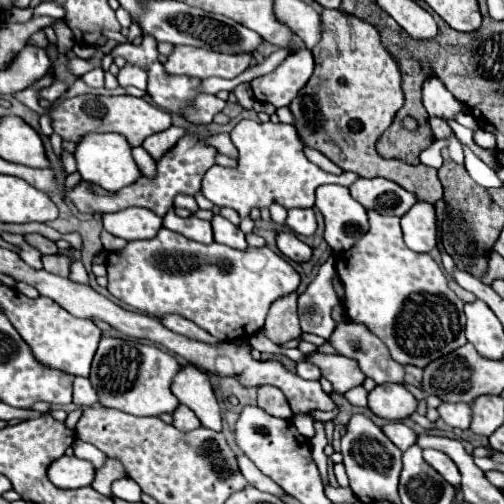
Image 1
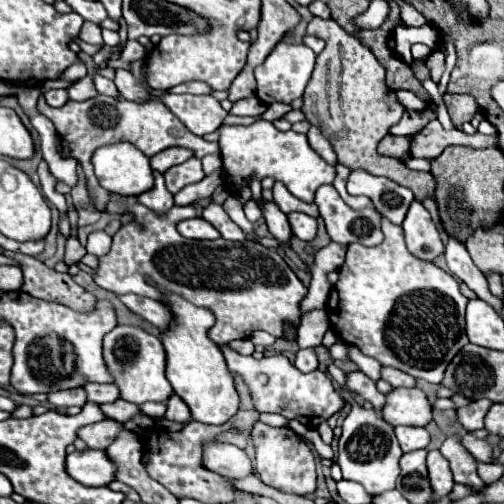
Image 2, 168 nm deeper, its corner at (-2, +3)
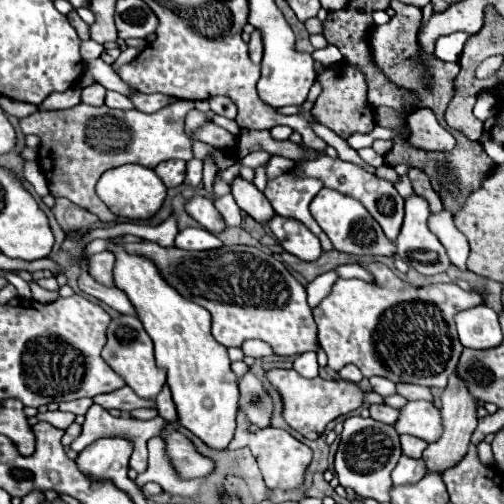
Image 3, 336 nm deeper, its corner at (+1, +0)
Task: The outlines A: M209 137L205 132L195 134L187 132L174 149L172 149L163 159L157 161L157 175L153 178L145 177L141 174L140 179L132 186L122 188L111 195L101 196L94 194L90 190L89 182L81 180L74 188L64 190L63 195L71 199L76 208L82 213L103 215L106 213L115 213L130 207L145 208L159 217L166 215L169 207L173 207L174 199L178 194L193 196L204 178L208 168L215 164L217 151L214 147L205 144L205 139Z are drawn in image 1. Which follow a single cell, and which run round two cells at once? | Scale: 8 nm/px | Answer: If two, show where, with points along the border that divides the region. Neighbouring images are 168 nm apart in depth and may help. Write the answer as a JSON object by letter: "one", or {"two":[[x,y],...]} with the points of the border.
{"A":"one"}

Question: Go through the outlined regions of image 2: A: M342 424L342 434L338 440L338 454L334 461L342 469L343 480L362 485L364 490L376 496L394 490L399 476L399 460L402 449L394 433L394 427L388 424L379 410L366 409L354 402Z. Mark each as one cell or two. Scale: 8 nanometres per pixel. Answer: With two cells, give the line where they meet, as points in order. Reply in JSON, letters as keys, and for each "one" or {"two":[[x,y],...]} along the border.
{"A":"one"}

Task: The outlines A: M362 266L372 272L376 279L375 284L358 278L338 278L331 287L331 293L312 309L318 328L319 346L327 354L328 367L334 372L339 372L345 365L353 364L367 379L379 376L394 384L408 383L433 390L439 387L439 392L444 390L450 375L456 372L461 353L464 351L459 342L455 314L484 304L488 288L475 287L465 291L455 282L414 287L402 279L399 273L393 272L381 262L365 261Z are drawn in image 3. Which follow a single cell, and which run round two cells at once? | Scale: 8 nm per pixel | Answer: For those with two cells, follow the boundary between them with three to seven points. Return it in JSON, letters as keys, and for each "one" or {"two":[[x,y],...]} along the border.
{"A":"one"}

